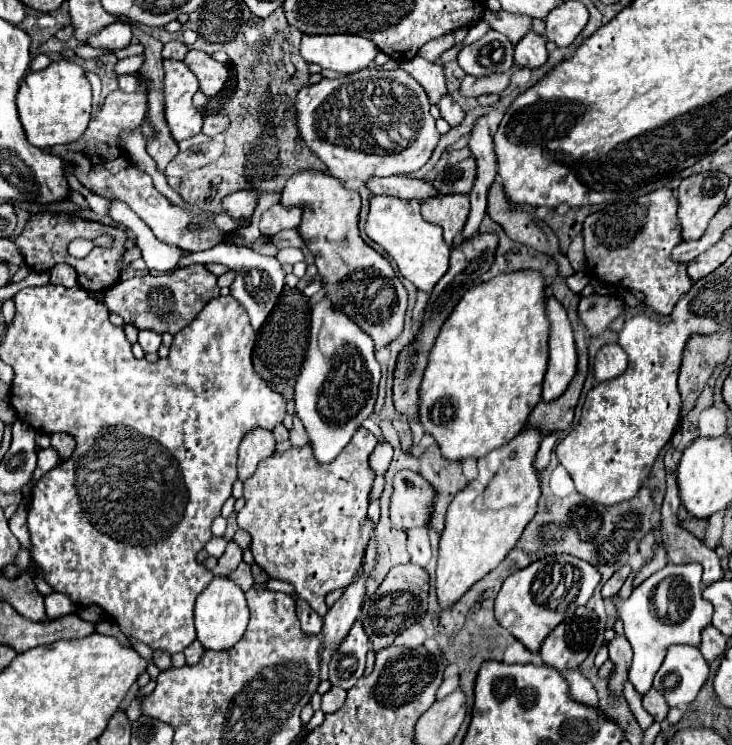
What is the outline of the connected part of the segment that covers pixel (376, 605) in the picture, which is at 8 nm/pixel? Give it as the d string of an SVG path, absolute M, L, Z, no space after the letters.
M414 563L392 567L390 573L386 575L386 579L382 581L382 585L376 589L376 593L362 605L360 619L372 641L374 653L392 645L394 639L406 627L416 625L422 619L422 615L426 613L426 607L428 607L428 573Z

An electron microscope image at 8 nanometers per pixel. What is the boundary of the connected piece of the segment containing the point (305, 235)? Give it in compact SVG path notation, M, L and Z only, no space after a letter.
M298 171L288 179L280 203L302 207L298 233L314 255L314 263L322 275L322 289L332 301L332 309L344 311L364 333L372 337L376 349L394 341L404 327L408 293L394 275L392 265L360 237L360 195L344 189L342 183L328 173Z

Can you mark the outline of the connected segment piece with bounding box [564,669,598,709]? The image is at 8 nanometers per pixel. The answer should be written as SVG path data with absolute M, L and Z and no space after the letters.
M572 669L564 675L568 687L570 687L570 699L572 701L578 701L578 703L584 703L588 707L594 707L598 709L598 695L596 695L596 689L592 687L592 683L578 671L578 669Z

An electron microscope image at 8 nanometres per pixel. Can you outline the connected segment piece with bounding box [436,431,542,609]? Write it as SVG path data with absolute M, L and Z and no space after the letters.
M522 431L512 443L490 451L478 459L478 477L452 499L446 525L440 535L436 597L442 609L452 607L476 581L496 569L518 543L524 527L536 515L540 479L532 467L542 435Z

